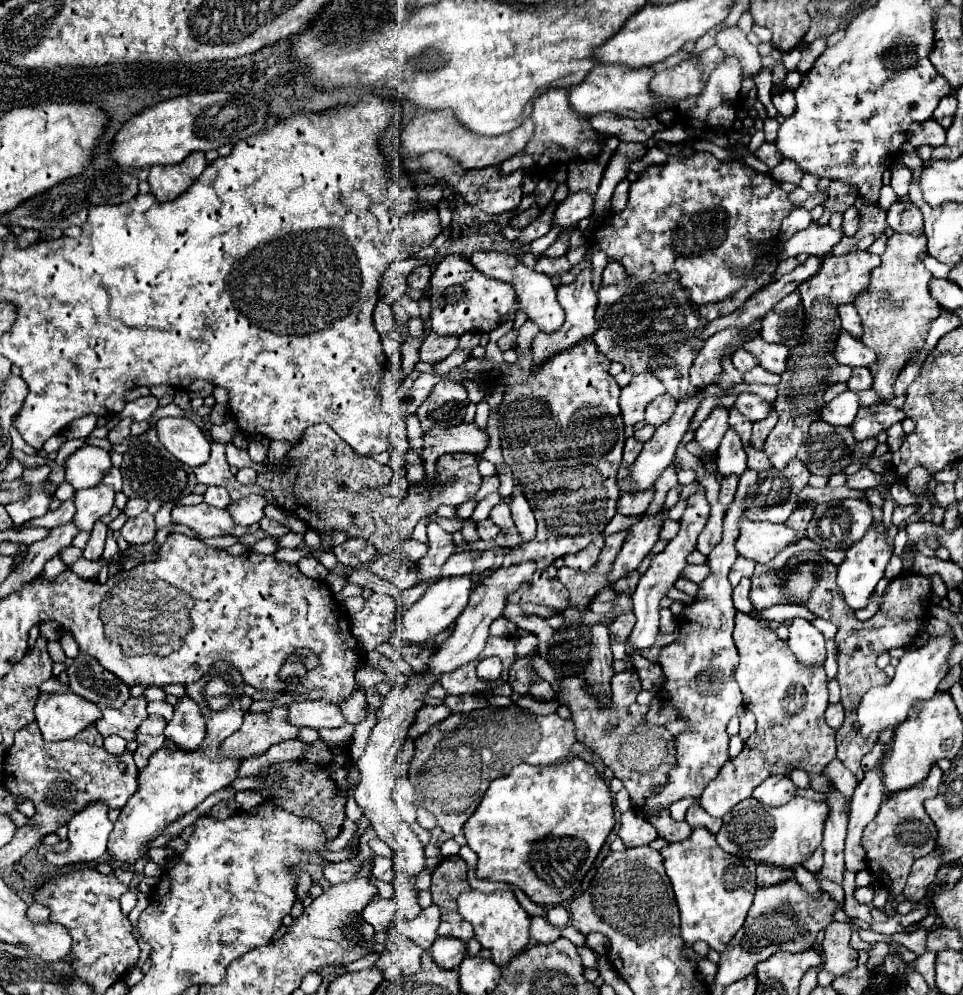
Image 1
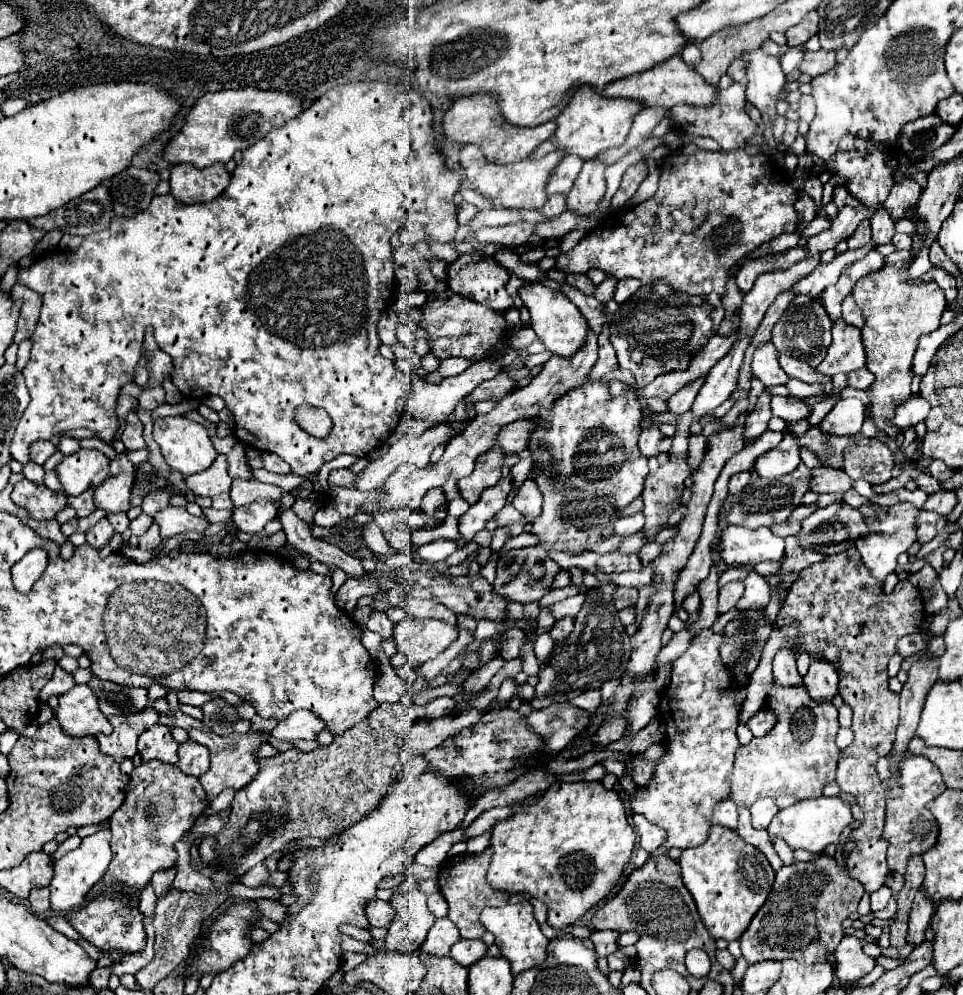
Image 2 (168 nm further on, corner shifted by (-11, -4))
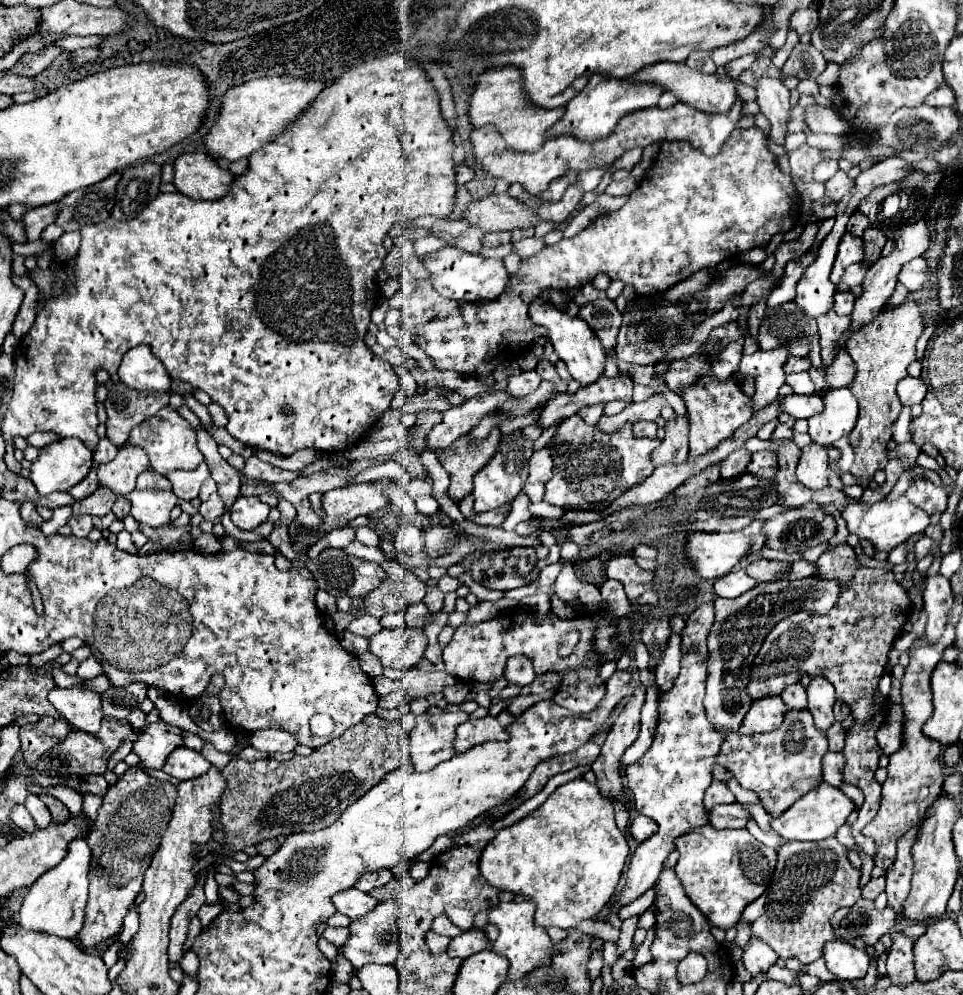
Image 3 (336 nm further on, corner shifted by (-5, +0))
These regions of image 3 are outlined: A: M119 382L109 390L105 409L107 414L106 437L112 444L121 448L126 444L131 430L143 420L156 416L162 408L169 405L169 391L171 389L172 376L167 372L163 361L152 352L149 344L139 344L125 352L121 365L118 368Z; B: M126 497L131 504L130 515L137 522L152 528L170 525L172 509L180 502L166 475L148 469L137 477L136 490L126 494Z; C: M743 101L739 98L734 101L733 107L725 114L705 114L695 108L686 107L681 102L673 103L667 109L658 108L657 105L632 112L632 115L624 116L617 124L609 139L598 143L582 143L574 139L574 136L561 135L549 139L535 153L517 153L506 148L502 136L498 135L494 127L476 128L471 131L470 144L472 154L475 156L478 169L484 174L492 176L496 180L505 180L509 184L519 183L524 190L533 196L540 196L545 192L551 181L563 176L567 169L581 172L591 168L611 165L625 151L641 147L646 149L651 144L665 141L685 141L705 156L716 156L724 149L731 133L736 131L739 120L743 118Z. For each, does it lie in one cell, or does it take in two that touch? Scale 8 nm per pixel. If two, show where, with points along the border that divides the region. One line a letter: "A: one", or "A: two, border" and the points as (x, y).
A: two, border (119, 381), (122, 381), (133, 390), (141, 392), (166, 391), (168, 393)
B: two, border (136, 490), (156, 489), (171, 491)
C: one

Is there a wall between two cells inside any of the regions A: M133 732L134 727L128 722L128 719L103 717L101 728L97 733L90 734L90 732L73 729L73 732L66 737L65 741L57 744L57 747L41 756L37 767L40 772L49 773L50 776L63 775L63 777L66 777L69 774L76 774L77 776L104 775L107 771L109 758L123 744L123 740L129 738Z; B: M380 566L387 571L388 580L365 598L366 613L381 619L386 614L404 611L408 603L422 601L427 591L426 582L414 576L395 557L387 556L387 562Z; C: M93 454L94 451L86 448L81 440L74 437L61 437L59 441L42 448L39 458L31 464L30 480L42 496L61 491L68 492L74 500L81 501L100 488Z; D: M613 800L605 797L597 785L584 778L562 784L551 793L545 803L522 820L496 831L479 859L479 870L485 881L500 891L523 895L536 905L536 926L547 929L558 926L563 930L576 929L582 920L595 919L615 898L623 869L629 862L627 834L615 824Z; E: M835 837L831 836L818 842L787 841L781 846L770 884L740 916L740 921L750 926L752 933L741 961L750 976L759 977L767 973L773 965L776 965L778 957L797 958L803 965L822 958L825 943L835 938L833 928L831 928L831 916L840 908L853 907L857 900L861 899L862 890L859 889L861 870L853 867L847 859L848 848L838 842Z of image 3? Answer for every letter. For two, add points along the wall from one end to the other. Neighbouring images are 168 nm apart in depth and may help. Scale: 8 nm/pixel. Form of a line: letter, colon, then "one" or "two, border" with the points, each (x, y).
A: one
B: one
C: two, border (94, 464), (82, 480), (73, 485), (68, 491)
D: one
E: two, border (752, 937), (766, 943), (778, 956)

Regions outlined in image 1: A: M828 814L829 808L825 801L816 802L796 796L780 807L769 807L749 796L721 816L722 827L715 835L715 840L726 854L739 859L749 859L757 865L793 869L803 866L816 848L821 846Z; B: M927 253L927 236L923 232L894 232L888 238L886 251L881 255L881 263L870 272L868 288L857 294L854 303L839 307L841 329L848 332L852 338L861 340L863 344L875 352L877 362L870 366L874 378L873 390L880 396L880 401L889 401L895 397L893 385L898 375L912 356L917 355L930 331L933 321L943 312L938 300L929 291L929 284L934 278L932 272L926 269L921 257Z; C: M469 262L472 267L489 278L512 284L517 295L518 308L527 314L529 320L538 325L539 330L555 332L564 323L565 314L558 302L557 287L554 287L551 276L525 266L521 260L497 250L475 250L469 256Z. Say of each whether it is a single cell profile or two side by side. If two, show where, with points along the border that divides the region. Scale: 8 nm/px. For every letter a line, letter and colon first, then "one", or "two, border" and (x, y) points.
A: one
B: two, border (853, 303), (852, 305), (861, 320), (862, 331), (860, 339)
C: one

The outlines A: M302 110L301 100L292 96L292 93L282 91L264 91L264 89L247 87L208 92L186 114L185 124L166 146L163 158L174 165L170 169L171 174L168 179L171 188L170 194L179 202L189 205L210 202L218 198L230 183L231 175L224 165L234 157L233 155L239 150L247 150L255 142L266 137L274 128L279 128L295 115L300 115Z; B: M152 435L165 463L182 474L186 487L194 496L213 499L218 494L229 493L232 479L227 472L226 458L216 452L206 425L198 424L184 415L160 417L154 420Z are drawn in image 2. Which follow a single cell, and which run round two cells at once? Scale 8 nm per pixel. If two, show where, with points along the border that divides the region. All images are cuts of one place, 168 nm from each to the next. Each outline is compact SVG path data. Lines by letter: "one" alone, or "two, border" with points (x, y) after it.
A: two, border (173, 164), (187, 162), (199, 168), (218, 162), (223, 165)
B: two, border (217, 454), (203, 471), (190, 473), (184, 477)

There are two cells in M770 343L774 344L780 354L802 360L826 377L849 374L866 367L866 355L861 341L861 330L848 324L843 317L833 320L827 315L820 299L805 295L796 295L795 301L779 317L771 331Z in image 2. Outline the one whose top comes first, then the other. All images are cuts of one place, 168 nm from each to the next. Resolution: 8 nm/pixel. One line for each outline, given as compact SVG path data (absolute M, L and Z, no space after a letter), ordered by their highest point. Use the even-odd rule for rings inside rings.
M796 295L795 301L773 326L770 343L776 346L779 355L784 354L802 360L816 369L831 344L833 326L834 320L827 315L827 310L819 298Z
M843 317L834 320L832 341L827 348L825 357L816 367L822 376L849 374L866 367L866 355L861 341L861 330L857 326L848 324Z

